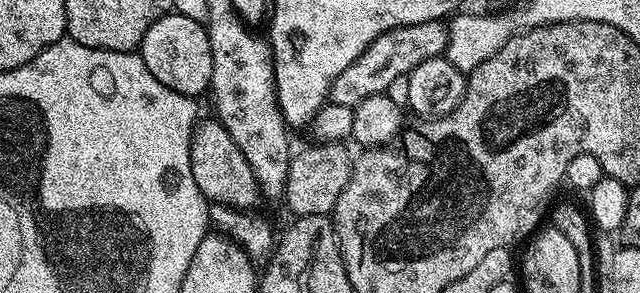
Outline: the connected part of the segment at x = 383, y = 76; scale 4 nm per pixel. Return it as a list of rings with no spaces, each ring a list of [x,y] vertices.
[[[442,20],[420,22],[419,24],[408,24],[388,30],[376,37],[371,44],[360,54],[352,66],[346,67],[334,80],[330,88],[329,99],[340,106],[355,108],[364,98],[380,96],[391,91],[394,83],[409,76],[420,62],[428,58],[436,58],[443,55],[450,29]]]

